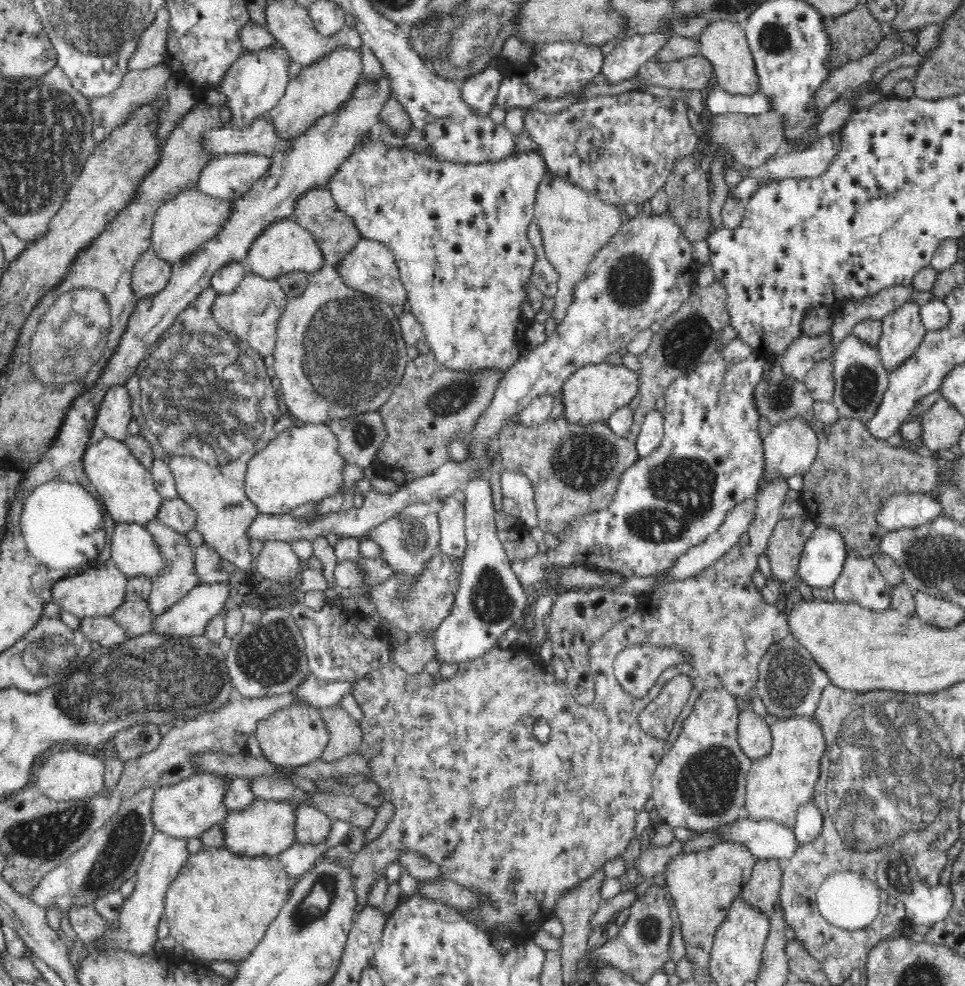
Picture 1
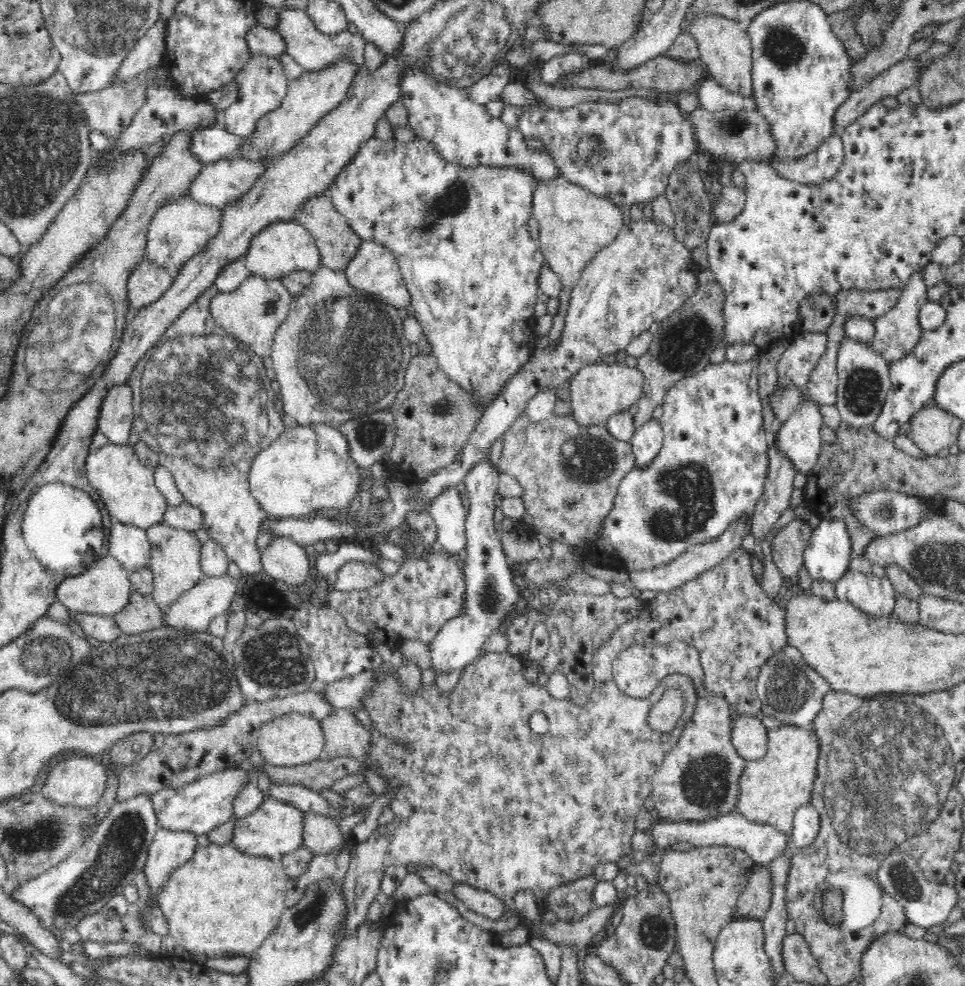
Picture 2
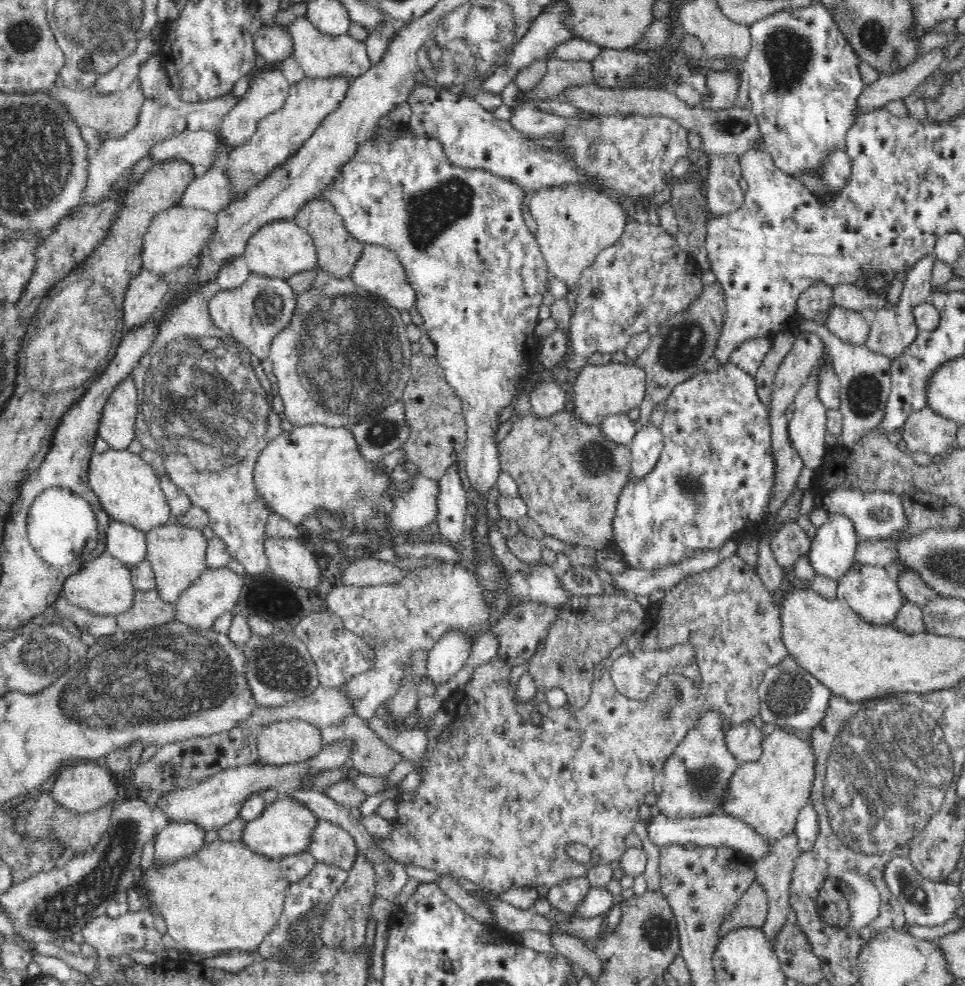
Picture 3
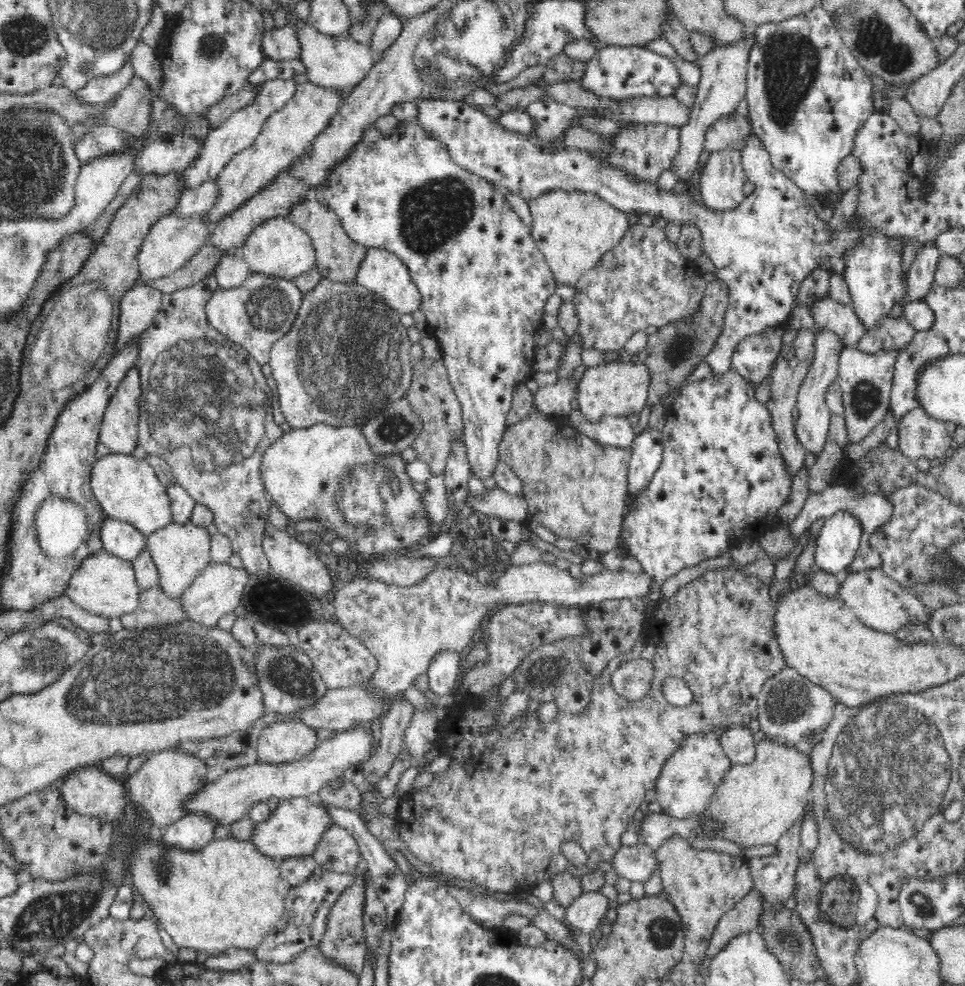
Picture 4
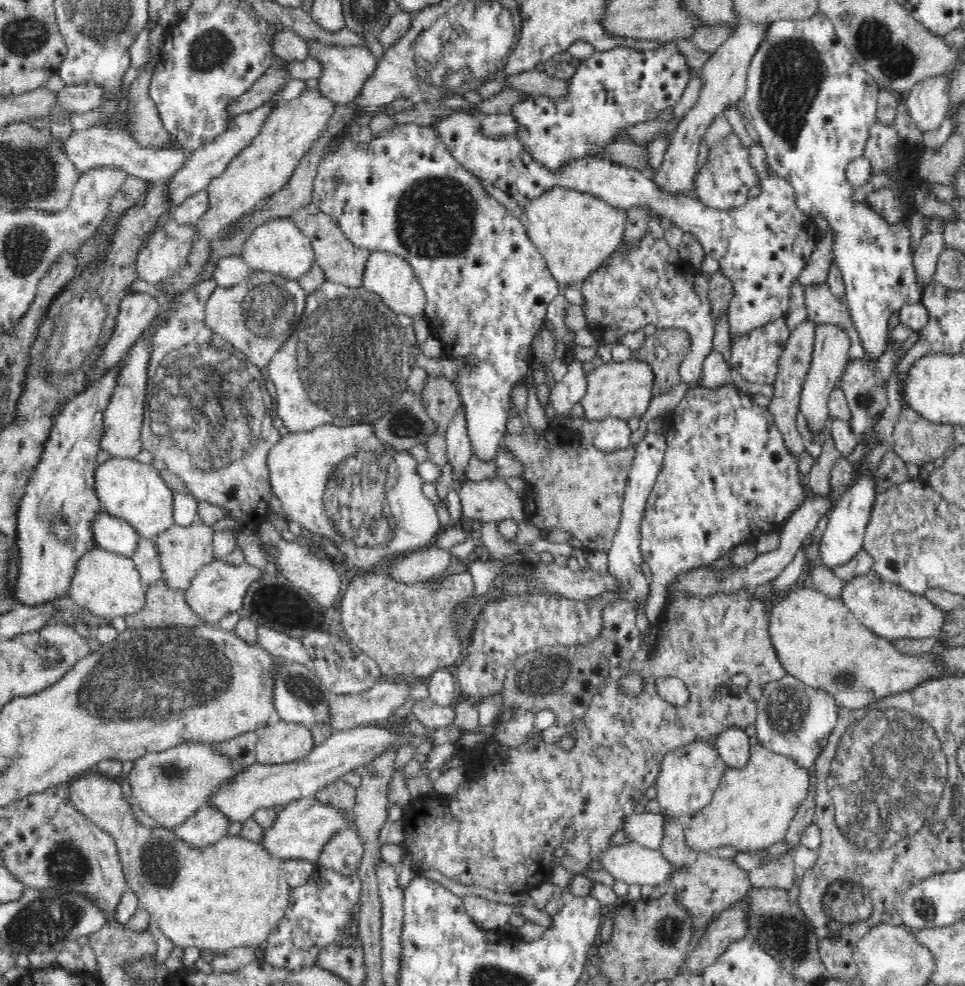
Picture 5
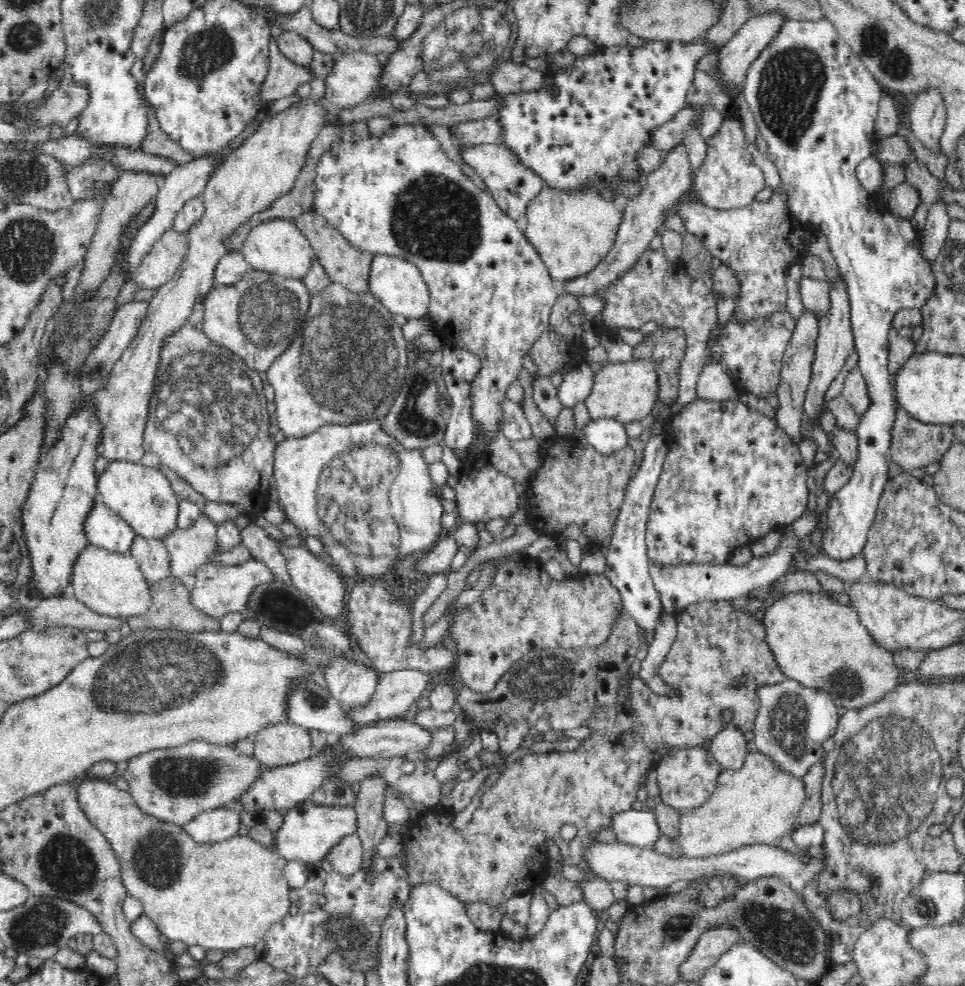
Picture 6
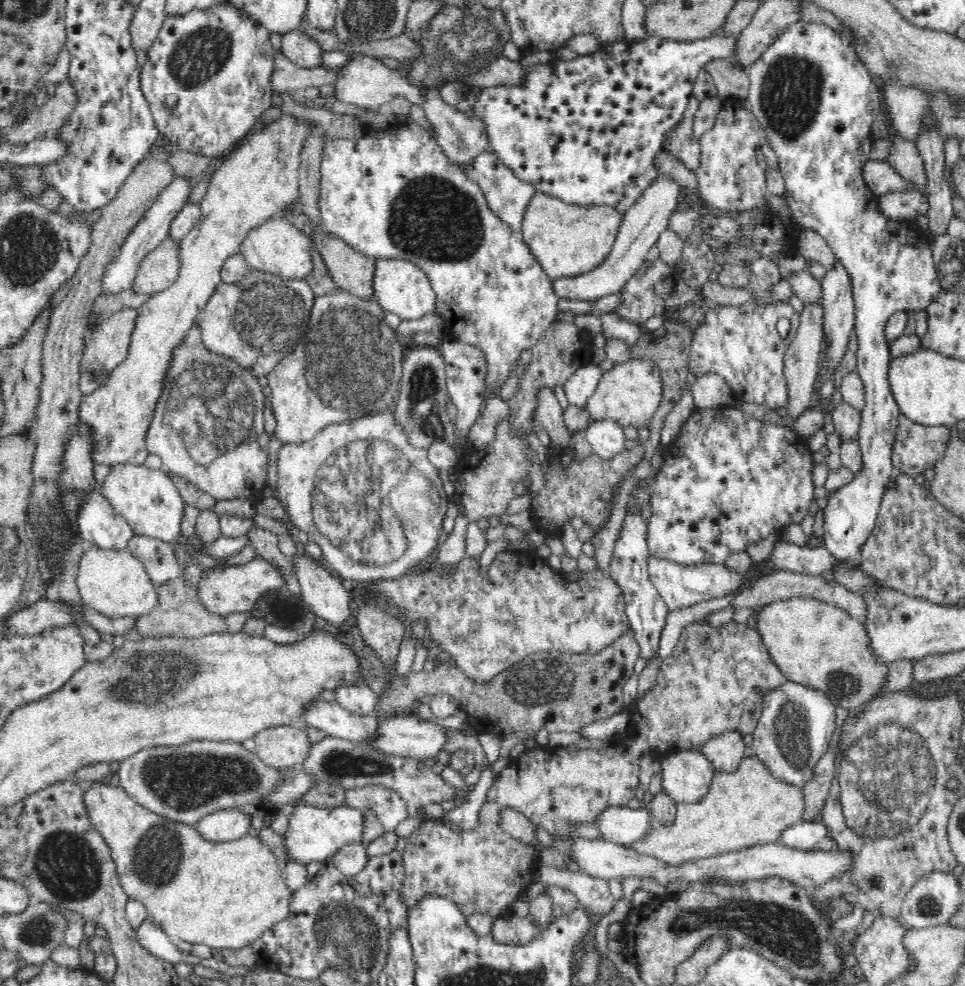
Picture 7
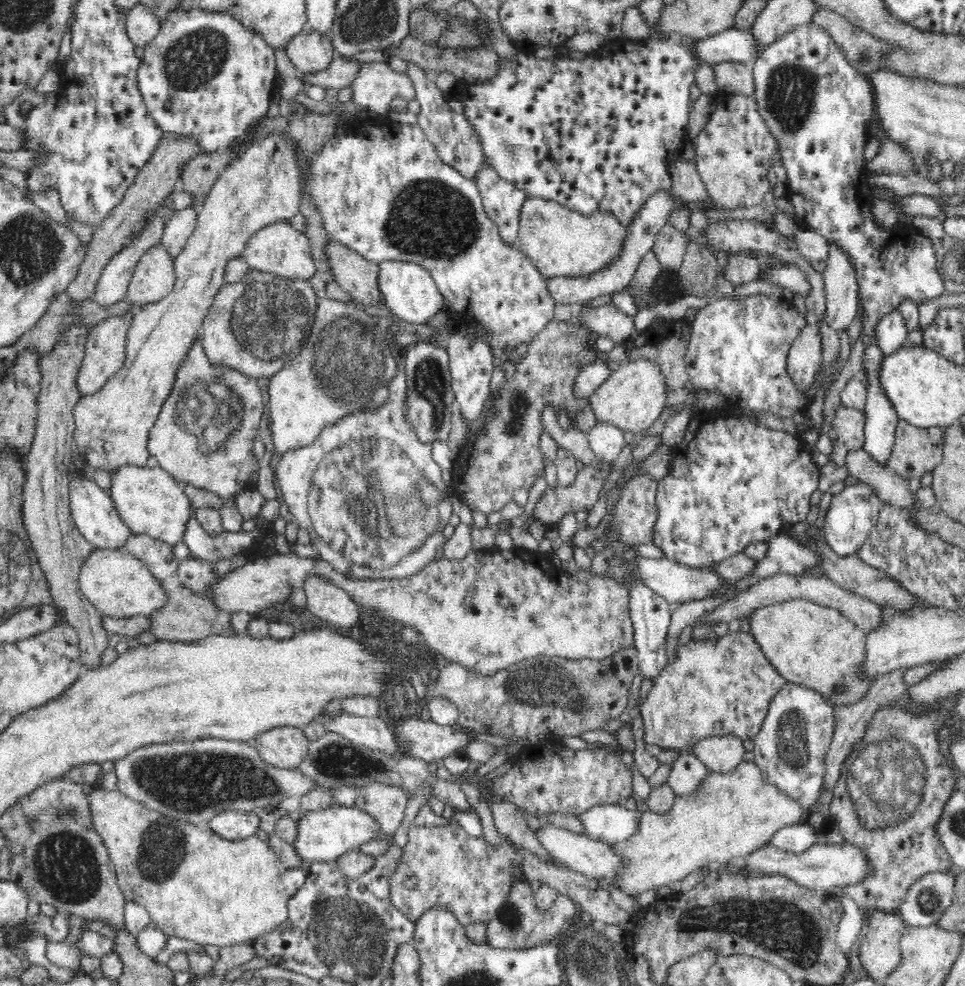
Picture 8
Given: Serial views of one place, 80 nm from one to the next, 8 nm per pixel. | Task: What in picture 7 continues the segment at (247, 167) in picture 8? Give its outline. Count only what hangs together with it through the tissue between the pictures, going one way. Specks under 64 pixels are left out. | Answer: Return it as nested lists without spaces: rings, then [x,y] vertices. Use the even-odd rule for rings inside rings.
[[[283,114],[278,120],[264,126],[258,134],[245,140],[242,146],[225,161],[222,161],[220,167],[213,172],[206,193],[199,202],[202,216],[180,241],[180,273],[172,285],[162,292],[151,294],[150,300],[140,308],[140,316],[138,316],[135,332],[132,334],[124,360],[112,369],[108,380],[102,387],[83,398],[80,406],[80,421],[86,421],[94,428],[92,430],[94,433],[94,454],[92,454],[94,462],[108,466],[116,463],[144,464],[149,454],[145,447],[146,431],[152,420],[154,406],[162,392],[161,380],[163,372],[169,365],[171,350],[179,342],[182,342],[182,338],[192,328],[192,324],[197,321],[218,284],[221,284],[220,270],[228,256],[240,252],[241,242],[248,232],[266,219],[278,216],[276,212],[289,205],[298,196],[302,150],[304,150],[306,138],[312,136],[314,126],[314,120],[310,118],[296,118],[294,114]]]

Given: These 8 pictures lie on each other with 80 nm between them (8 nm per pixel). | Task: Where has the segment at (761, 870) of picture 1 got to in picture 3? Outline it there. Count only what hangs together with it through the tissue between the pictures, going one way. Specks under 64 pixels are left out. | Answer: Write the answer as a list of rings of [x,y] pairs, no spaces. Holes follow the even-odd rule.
[[[754,880],[748,890],[742,893],[734,910],[724,919],[720,926],[720,937],[728,930],[744,925],[761,927],[768,912],[768,893],[764,884]]]

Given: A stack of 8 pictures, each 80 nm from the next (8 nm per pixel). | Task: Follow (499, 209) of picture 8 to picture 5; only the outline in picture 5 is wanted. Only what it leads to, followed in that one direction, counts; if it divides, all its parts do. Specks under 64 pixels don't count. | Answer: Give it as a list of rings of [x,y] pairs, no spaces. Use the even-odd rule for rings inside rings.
[[[452,112],[444,120],[438,118],[434,122],[435,135],[446,145],[453,159],[470,171],[474,176],[480,176],[485,182],[490,182],[495,187],[508,193],[518,206],[523,208],[529,201],[543,195],[544,192],[554,187],[569,188],[582,193],[590,193],[596,198],[603,200],[613,206],[616,210],[628,211],[630,208],[647,208],[653,216],[668,218],[673,226],[681,228],[683,231],[690,231],[698,237],[703,246],[705,255],[710,255],[720,265],[720,274],[730,280],[732,285],[732,300],[726,314],[726,324],[728,324],[728,334],[730,341],[736,341],[747,336],[750,332],[766,327],[778,320],[784,320],[788,314],[791,300],[792,286],[798,282],[804,268],[814,255],[814,250],[818,248],[820,229],[816,226],[814,219],[806,215],[798,207],[798,197],[792,184],[784,177],[780,177],[776,171],[770,170],[768,166],[768,155],[766,149],[760,142],[752,142],[748,146],[747,161],[749,167],[755,172],[757,186],[760,186],[760,194],[756,198],[748,197],[748,200],[734,209],[713,209],[706,206],[702,201],[685,196],[684,193],[674,193],[666,191],[656,184],[652,176],[640,172],[640,170],[628,165],[604,160],[600,157],[578,157],[573,161],[562,163],[557,169],[550,169],[544,165],[540,159],[536,159],[530,151],[528,145],[518,137],[517,132],[500,136],[486,135],[484,125],[476,114],[468,112]]]

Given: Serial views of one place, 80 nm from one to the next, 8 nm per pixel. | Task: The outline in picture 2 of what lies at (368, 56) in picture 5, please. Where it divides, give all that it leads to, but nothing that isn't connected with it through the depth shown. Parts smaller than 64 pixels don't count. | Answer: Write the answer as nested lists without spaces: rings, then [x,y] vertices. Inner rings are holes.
[[[284,5],[278,9],[275,31],[282,37],[285,54],[292,56],[305,71],[313,71],[332,64],[333,61],[348,57],[358,64],[358,72],[364,66],[364,49],[367,43],[360,33],[352,34],[346,30],[332,36],[320,32],[305,9],[290,8]]]

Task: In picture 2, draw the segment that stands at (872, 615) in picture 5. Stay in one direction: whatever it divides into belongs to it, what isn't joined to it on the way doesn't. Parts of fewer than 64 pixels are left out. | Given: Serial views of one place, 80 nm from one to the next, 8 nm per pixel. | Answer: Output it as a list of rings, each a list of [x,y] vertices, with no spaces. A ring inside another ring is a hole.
[[[866,556],[851,557],[844,574],[835,582],[836,598],[846,600],[872,615],[887,615],[893,612],[896,590],[887,579],[882,565]]]

